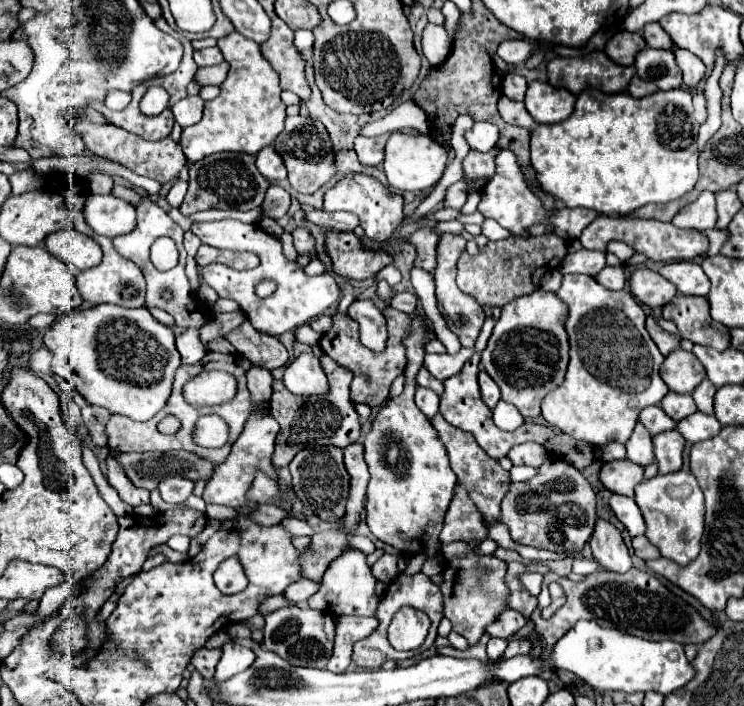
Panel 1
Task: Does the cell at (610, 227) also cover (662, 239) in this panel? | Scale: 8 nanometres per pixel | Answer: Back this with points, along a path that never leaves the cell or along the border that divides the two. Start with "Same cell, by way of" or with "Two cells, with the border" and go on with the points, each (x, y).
Same cell, by way of (654, 234)

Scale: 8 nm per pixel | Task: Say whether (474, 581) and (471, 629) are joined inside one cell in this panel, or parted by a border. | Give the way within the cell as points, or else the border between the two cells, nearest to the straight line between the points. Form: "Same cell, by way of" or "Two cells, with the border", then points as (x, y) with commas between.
Same cell, by way of (463, 593)

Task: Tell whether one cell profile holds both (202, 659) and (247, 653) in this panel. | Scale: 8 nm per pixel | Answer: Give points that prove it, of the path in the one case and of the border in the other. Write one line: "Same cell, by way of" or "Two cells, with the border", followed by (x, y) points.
Two cells, with the border (214, 681), (216, 667), (222, 656), (221, 647)

